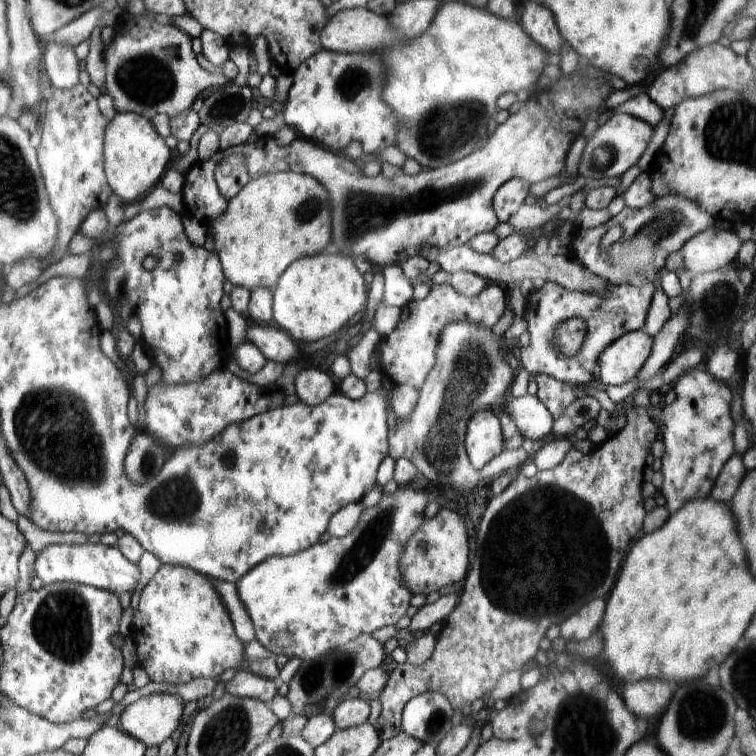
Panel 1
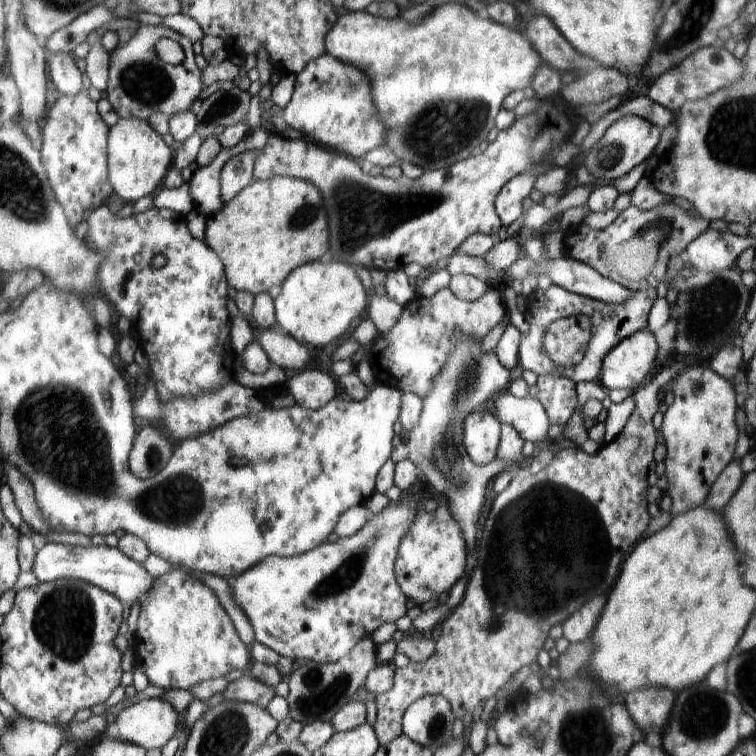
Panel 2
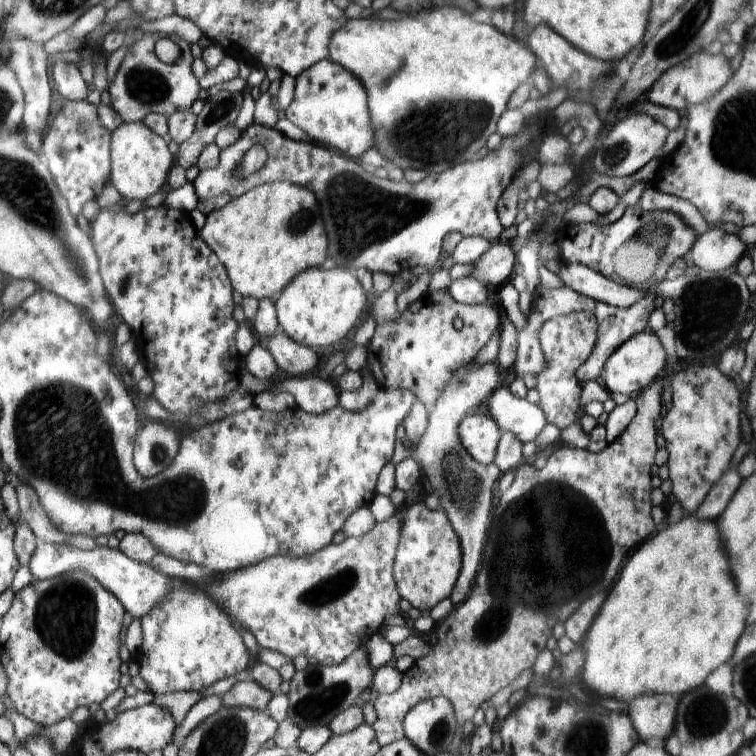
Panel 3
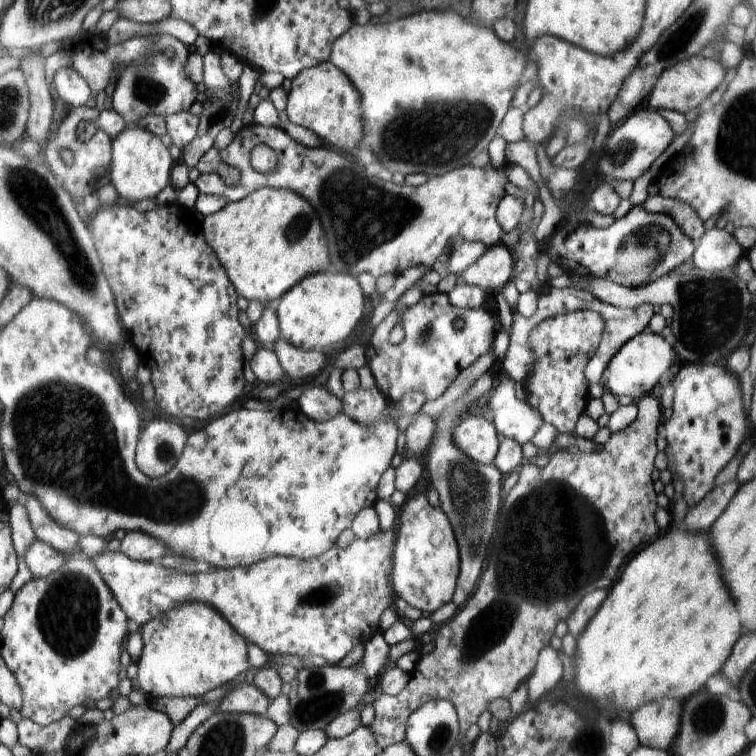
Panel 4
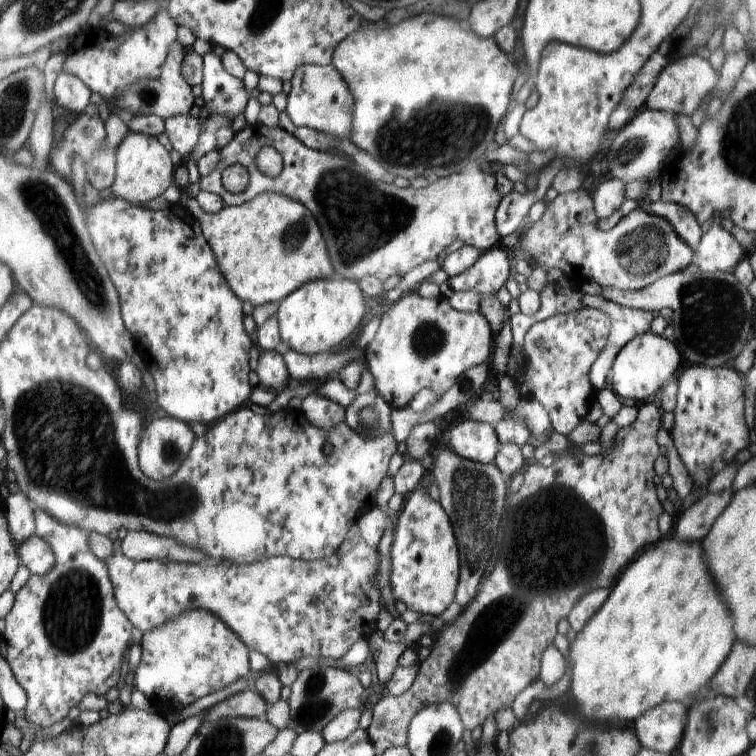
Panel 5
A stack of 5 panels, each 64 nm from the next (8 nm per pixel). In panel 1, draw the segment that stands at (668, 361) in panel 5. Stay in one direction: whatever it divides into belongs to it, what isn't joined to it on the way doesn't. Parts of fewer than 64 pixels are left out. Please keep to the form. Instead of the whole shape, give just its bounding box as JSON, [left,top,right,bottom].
[598,330,652,386]

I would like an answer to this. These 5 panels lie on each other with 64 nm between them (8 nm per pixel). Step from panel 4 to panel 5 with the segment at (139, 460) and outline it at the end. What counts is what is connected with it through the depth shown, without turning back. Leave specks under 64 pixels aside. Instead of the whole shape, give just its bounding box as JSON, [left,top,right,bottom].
[139,416,195,478]

